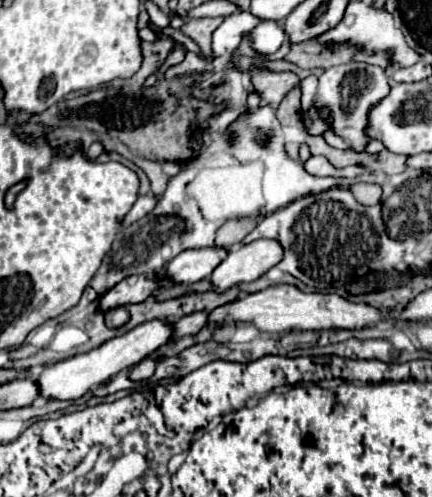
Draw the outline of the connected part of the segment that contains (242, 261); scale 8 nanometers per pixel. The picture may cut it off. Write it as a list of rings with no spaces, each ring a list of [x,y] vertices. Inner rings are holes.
[[[258,239],[254,243],[234,247],[226,259],[212,271],[210,283],[216,293],[246,281],[256,281],[262,273],[280,261],[280,243],[272,239]]]

